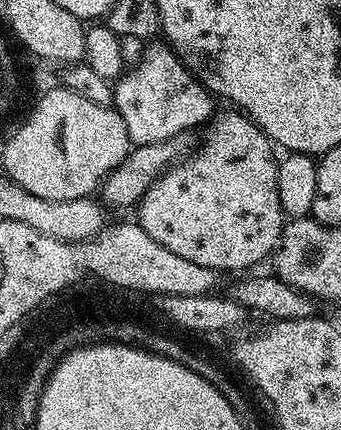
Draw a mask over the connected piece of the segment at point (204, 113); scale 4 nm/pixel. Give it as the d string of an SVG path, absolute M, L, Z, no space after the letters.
M150 41L143 47L146 48L138 64L131 71L123 70L113 84L113 108L124 121L134 147L167 143L177 135L193 132L193 127L201 128L216 111L215 96L185 67L170 46L162 41Z

